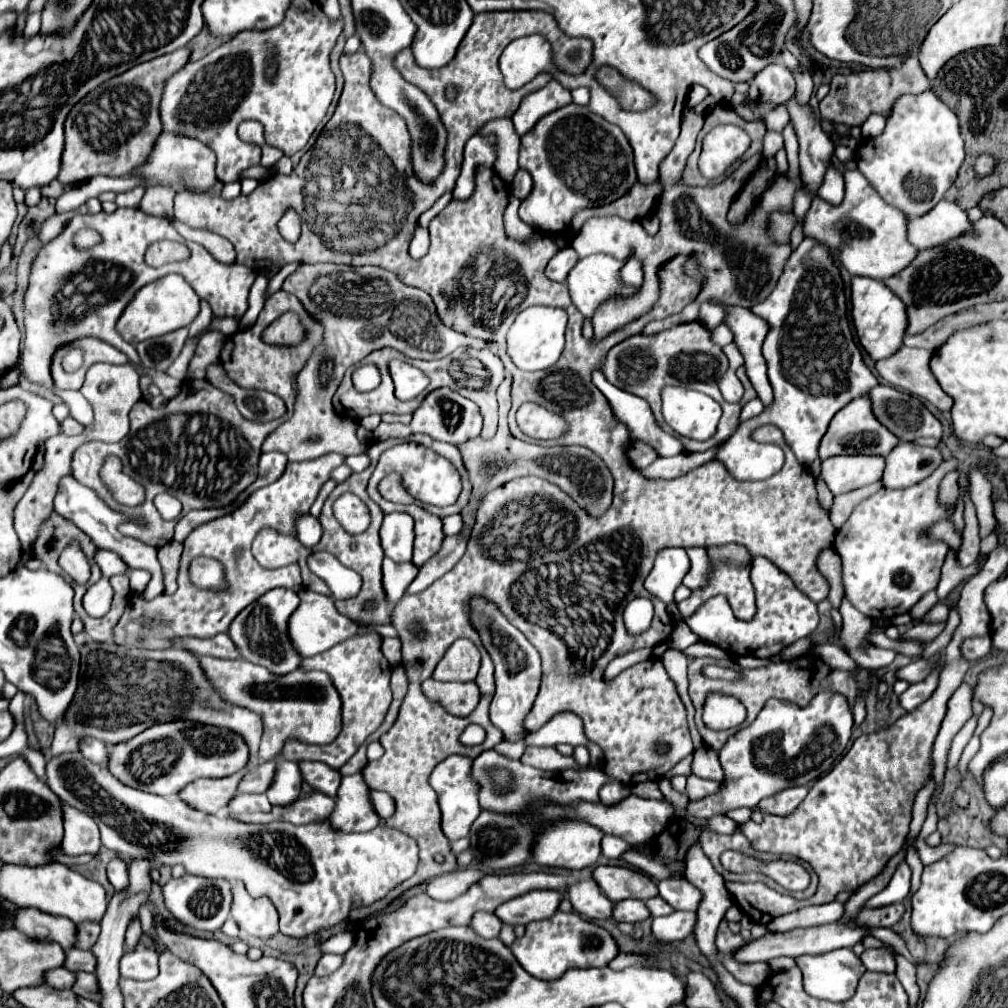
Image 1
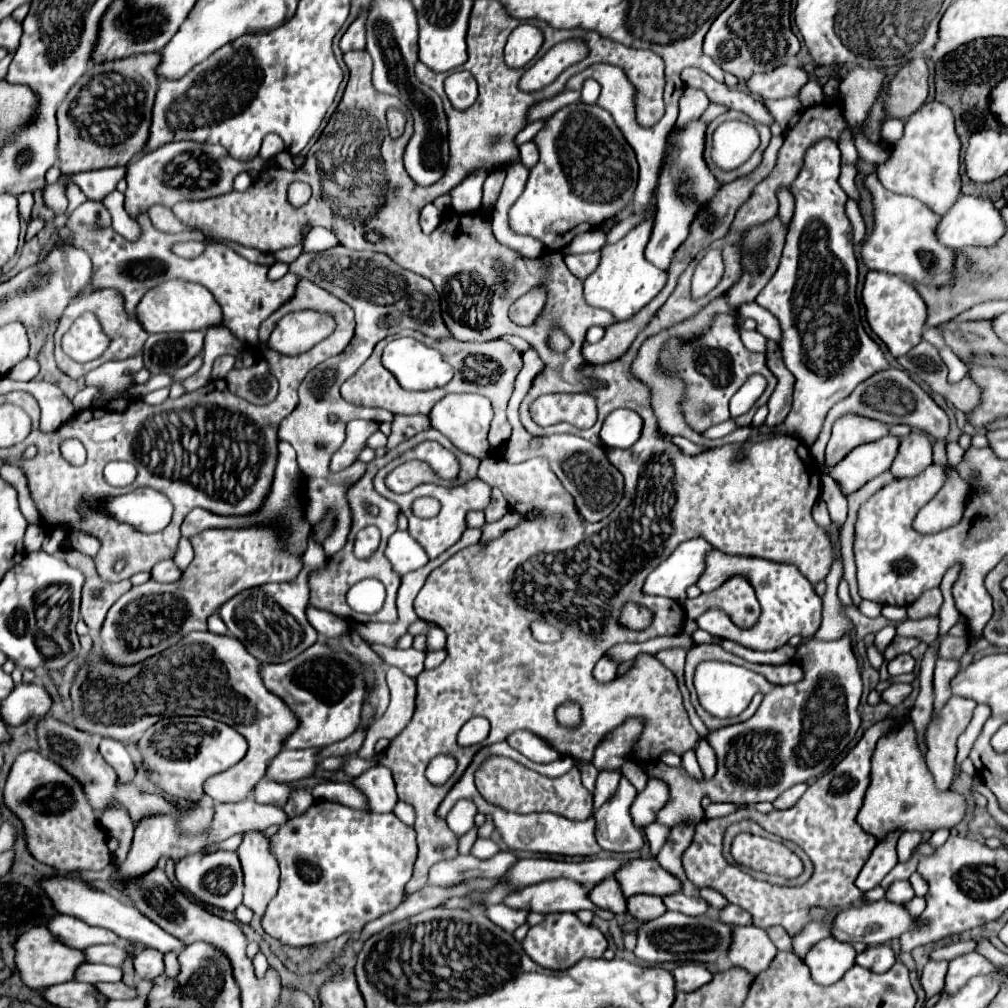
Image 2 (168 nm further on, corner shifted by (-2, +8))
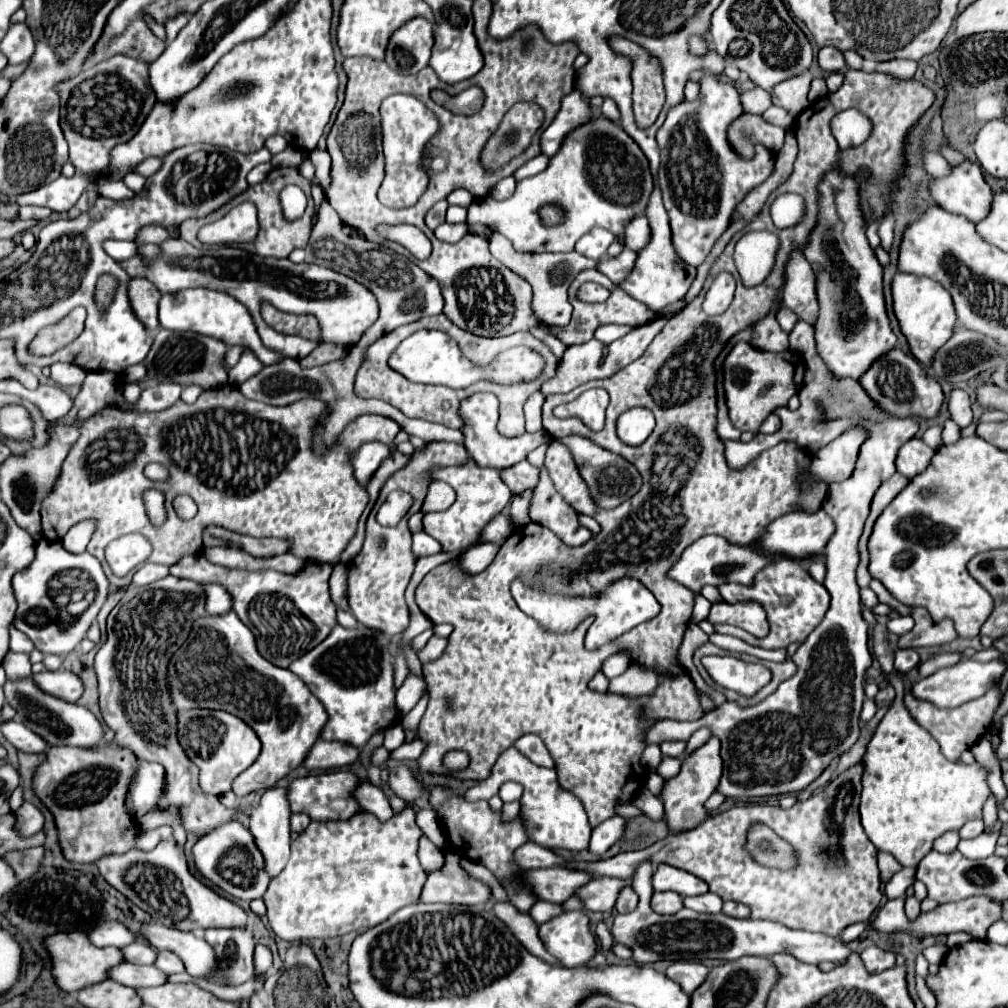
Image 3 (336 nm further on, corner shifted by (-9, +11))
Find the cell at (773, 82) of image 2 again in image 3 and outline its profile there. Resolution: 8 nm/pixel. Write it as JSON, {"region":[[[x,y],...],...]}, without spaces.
{"region":[[[806,71],[778,83],[772,91],[772,103],[778,107],[784,107],[788,113],[798,117],[798,113],[802,113],[802,109],[806,109],[808,105],[806,95],[810,89],[810,81],[812,81],[812,75],[810,71]]]}

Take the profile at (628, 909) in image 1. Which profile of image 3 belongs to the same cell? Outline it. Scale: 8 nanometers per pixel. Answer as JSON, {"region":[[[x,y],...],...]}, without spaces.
{"region":[[[664,891],[664,893],[654,893],[652,899],[650,899],[650,907],[656,911],[656,913],[662,913],[662,915],[672,915],[676,913],[678,909],[682,909],[682,897],[674,891]]]}

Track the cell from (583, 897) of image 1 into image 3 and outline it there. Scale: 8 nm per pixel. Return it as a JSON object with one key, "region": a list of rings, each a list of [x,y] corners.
{"region":[[[622,887],[620,893],[618,893],[618,899],[616,899],[616,911],[618,913],[630,913],[634,911],[638,905],[638,895],[632,891],[632,887]]]}

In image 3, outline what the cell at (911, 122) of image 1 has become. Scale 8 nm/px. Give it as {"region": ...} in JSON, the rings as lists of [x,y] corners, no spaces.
{"region":[[[968,159],[952,165],[950,175],[930,179],[928,191],[942,209],[964,215],[974,223],[986,217],[986,209],[990,209],[992,191],[980,167]]]}

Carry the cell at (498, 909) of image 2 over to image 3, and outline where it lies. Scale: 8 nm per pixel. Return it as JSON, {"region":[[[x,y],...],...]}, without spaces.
{"region":[[[536,901],[536,903],[530,907],[530,911],[528,911],[528,915],[530,915],[538,925],[542,925],[544,921],[548,921],[550,917],[556,917],[558,913],[562,913],[560,905],[554,905],[554,903],[548,903],[548,901]]]}

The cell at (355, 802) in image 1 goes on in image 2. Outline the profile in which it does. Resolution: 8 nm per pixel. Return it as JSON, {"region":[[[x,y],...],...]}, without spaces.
{"region":[[[385,766],[367,770],[359,778],[355,778],[353,784],[367,796],[371,812],[391,812],[399,800],[391,770]]]}

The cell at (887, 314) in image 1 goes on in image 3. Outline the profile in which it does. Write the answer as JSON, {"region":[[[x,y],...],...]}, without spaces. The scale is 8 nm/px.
{"region":[[[896,273],[892,277],[892,307],[894,307],[894,315],[898,319],[900,331],[908,339],[912,355],[922,365],[930,365],[934,353],[950,339],[954,325],[956,325],[954,305],[952,305],[952,299],[948,297],[946,289],[942,289],[940,285],[936,285],[936,281],[932,281],[928,277]]]}

